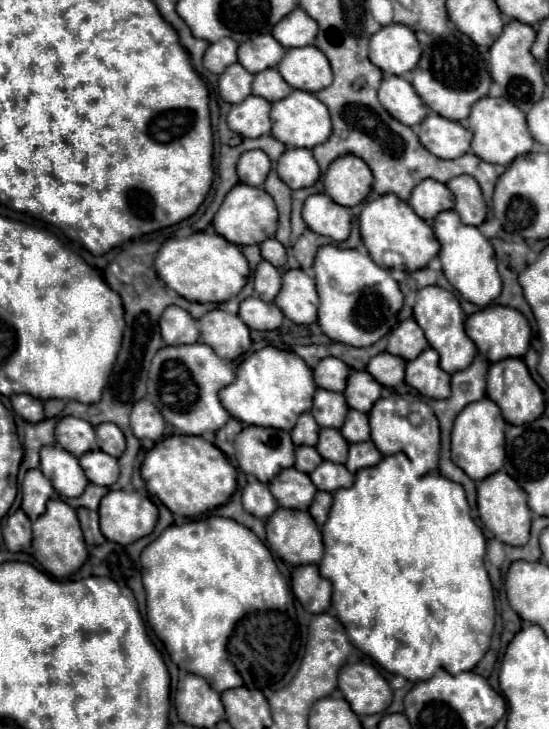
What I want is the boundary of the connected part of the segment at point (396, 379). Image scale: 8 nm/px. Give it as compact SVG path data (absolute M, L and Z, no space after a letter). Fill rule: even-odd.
M382 352L368 362L368 372L372 372L372 376L386 388L394 388L404 382L404 368L406 360L392 356L390 352Z

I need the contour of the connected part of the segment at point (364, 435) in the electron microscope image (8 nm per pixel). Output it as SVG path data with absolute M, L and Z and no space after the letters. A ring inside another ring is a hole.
M350 410L348 412L348 420L342 426L342 436L354 444L354 442L364 442L370 440L370 426L368 426L368 416L364 412L356 412Z

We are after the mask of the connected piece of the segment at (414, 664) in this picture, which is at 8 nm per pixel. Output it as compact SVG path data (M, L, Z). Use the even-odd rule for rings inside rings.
M402 452L392 454L392 456L384 456L380 464L376 464L372 468L362 468L360 472L356 472L356 482L350 488L340 488L334 492L334 504L332 504L328 522L322 528L322 534L324 534L326 552L324 552L322 562L318 564L320 574L332 582L332 588L334 588L332 590L332 606L334 606L340 622L344 624L348 638L364 654L372 656L388 672L400 674L412 682L432 678L438 668L444 668L452 674L466 672L466 670L472 670L482 660L482 656L486 654L486 650L490 646L490 636L492 636L490 632L494 630L494 614L496 614L494 592L492 592L488 572L484 568L486 538L470 516L470 506L466 502L466 494L464 494L464 488L460 484L456 484L456 482L452 482L440 474L438 476L426 474L422 478L414 476L410 470L410 460Z

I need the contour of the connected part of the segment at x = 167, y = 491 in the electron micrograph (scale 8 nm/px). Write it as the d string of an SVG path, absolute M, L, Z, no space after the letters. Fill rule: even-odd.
M168 436L160 440L142 462L142 478L150 496L156 496L172 514L196 518L228 502L236 490L236 468L202 436Z

